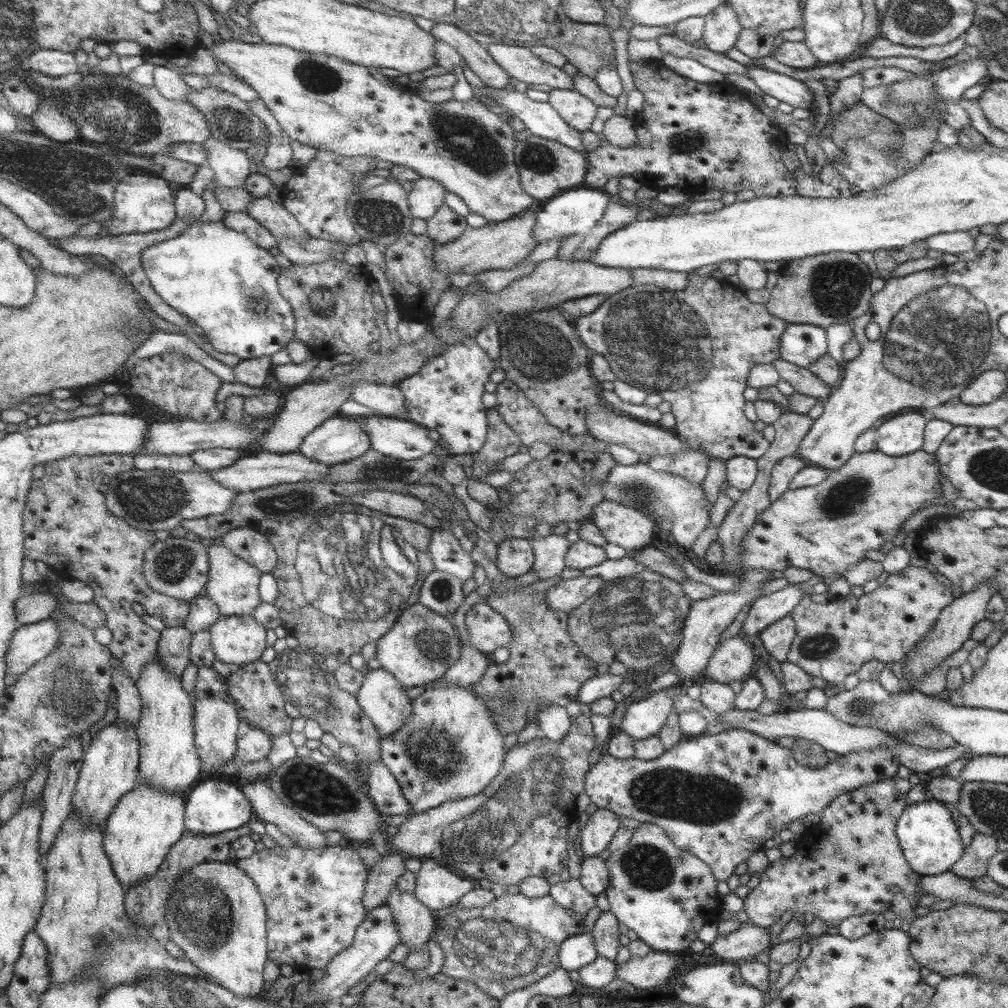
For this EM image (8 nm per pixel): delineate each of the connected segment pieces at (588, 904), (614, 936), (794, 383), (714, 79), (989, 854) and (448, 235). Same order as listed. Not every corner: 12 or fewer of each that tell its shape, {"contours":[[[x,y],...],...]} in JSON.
{"contours":[[[580,879],[550,887],[560,906],[582,915],[596,904],[595,895]],[[600,913],[592,932],[597,953],[615,960],[621,946],[615,914]],[[780,358],[779,378],[800,394],[826,400],[832,388],[807,368]],[[664,54],[676,74],[702,84],[723,84],[725,75],[694,58]],[[976,833],[951,870],[973,879],[988,874],[996,838]],[[442,205],[427,225],[437,245],[456,241],[467,219]]]}

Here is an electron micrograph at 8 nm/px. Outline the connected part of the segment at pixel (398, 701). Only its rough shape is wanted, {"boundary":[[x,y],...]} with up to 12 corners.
{"boundary":[[383,669],[365,671],[357,693],[381,739],[413,714],[406,687]]}

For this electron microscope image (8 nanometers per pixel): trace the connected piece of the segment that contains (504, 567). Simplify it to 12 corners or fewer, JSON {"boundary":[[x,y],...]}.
{"boundary":[[507,538],[496,565],[507,578],[533,570],[529,539]]}

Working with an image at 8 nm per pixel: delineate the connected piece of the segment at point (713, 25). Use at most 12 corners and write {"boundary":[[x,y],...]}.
{"boundary":[[722,4],[705,16],[702,42],[726,55],[742,29]]}

